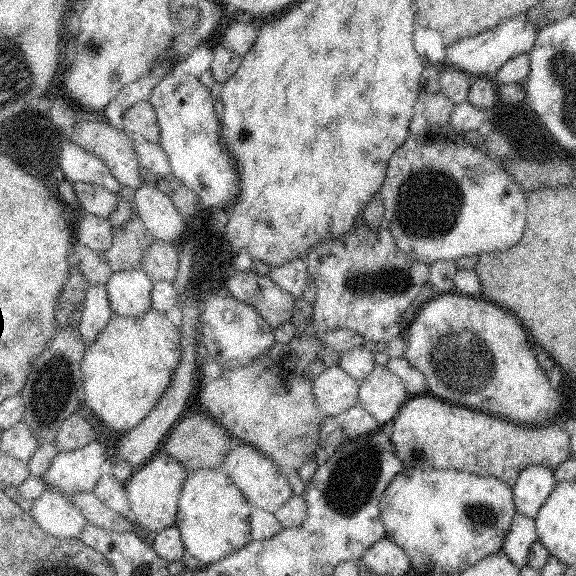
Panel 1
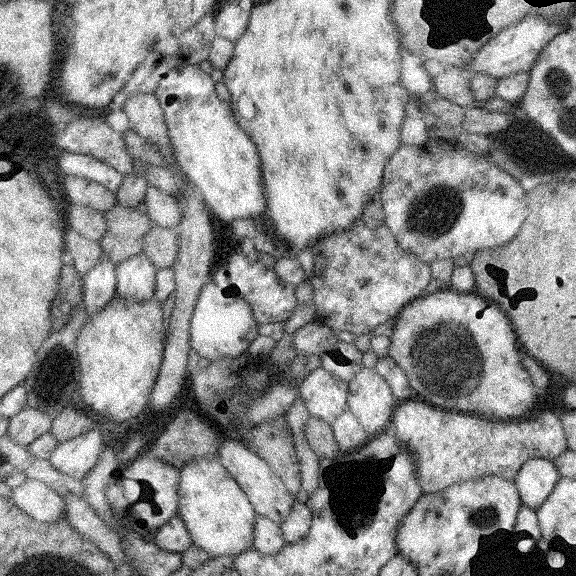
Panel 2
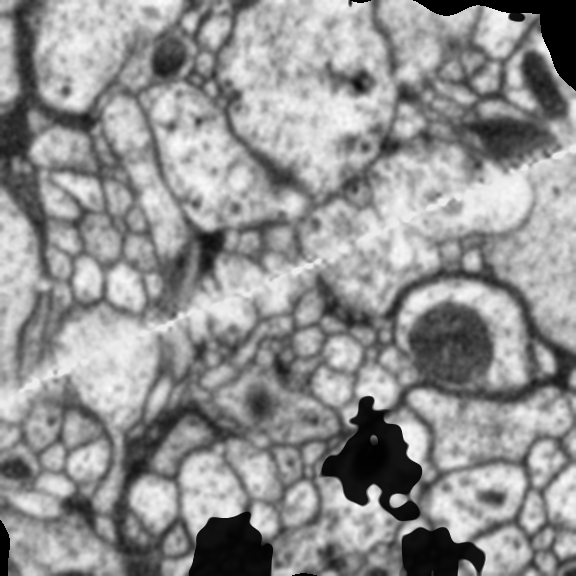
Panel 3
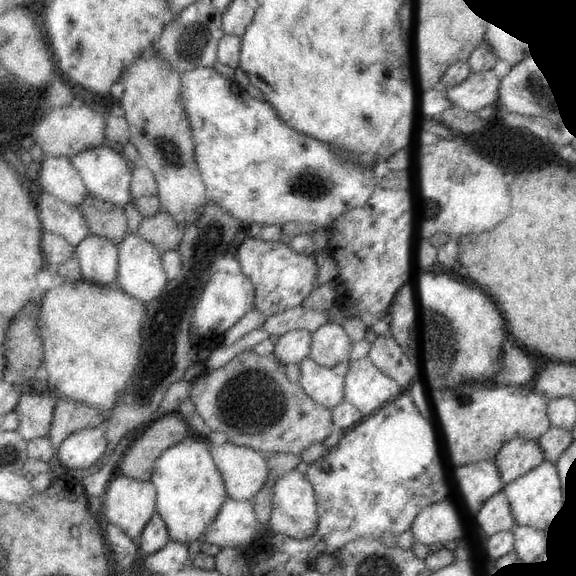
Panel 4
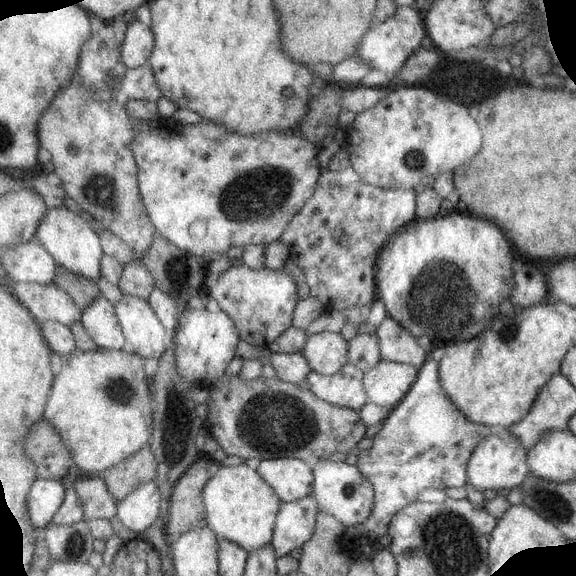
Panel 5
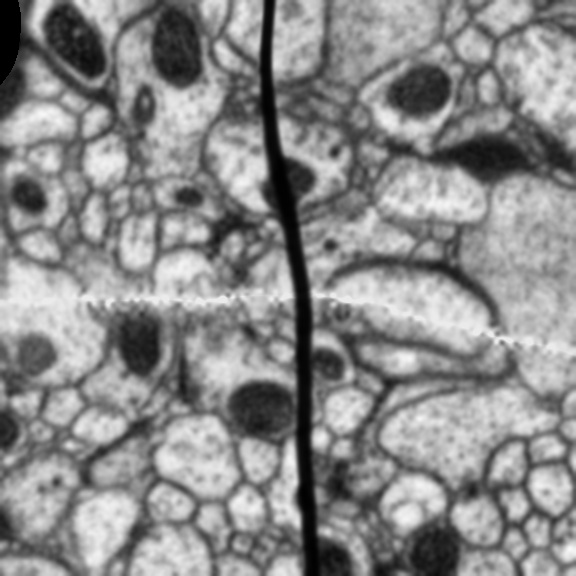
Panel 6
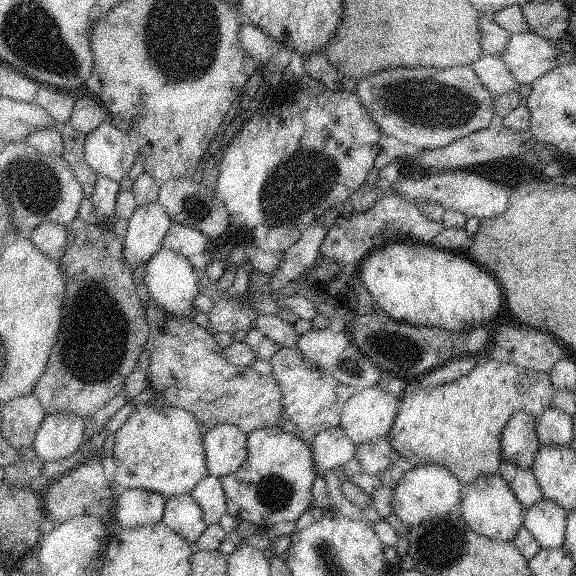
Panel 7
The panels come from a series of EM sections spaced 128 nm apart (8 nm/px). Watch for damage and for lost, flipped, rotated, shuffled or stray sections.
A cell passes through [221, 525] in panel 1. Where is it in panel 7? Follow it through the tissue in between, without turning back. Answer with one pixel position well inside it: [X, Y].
[160, 450]

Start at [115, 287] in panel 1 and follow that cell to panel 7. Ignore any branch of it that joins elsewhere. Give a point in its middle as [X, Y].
[145, 235]

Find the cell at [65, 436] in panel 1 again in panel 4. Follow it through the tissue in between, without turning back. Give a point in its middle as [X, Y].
[71, 417]

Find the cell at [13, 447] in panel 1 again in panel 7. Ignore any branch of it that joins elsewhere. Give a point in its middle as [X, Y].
[23, 419]

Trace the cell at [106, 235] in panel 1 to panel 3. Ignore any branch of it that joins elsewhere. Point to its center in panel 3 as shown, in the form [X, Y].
[67, 235]

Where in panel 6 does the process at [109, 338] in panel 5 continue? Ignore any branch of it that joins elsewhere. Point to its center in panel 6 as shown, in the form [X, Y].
[95, 217]

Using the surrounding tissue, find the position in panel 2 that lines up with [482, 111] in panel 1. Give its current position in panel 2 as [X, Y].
[483, 118]

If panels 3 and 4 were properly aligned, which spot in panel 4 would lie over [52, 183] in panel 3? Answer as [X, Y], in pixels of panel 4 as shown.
[69, 167]

